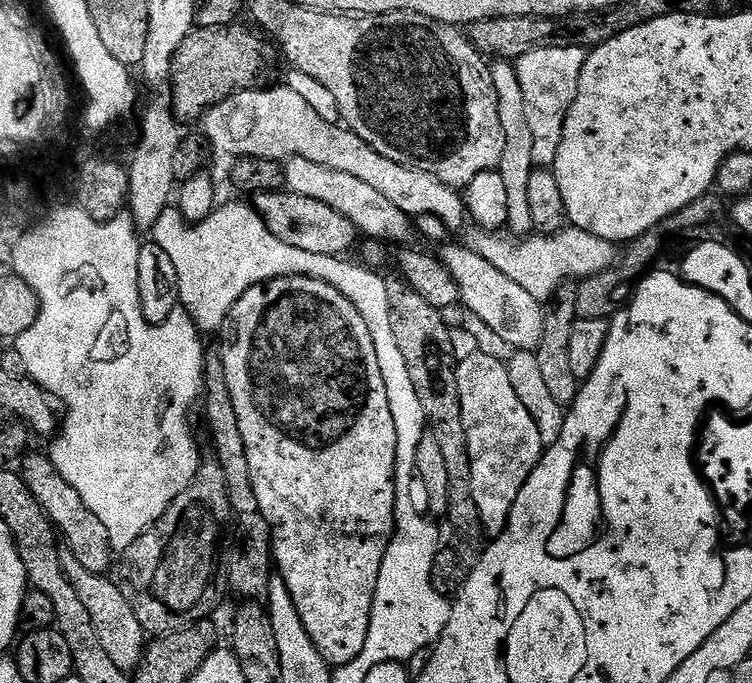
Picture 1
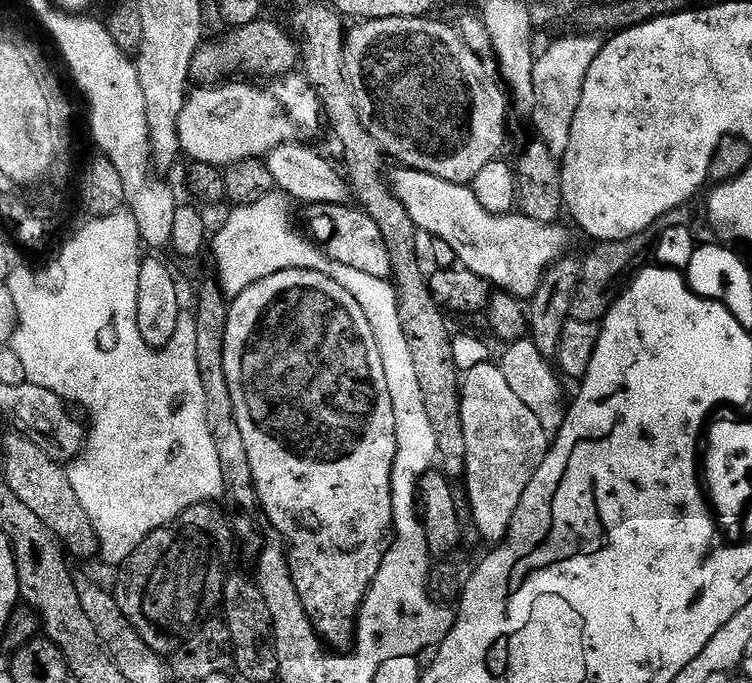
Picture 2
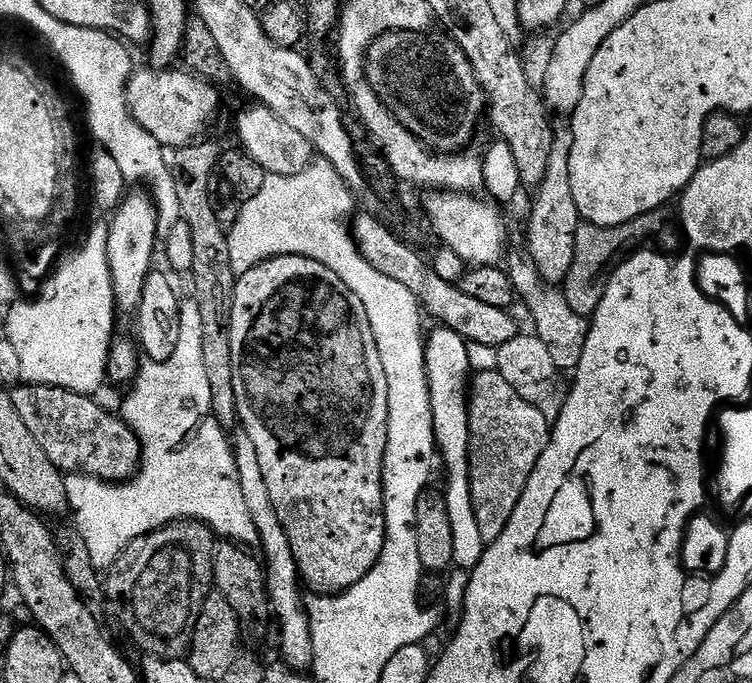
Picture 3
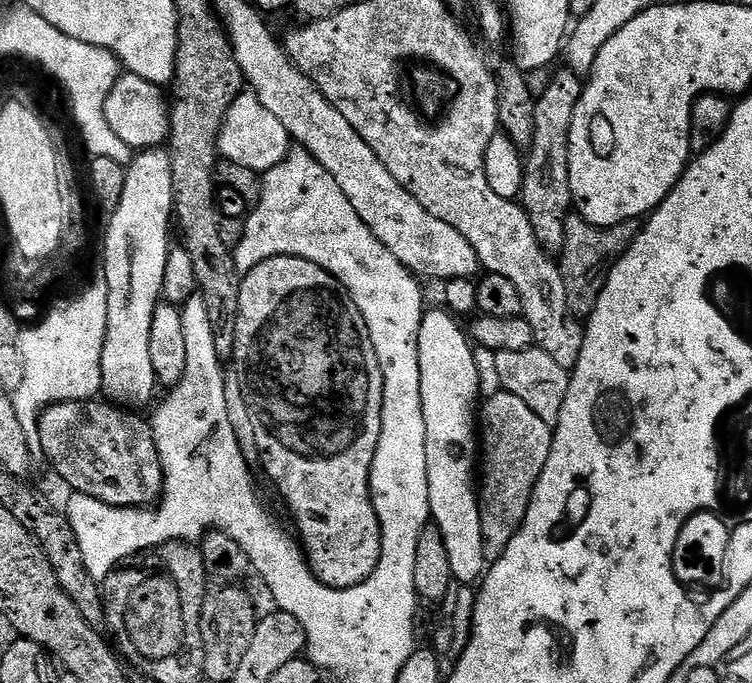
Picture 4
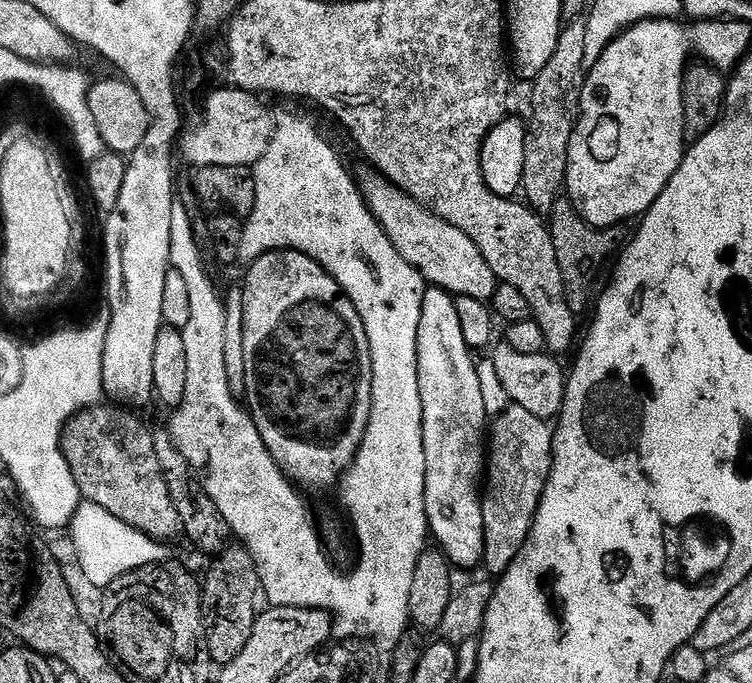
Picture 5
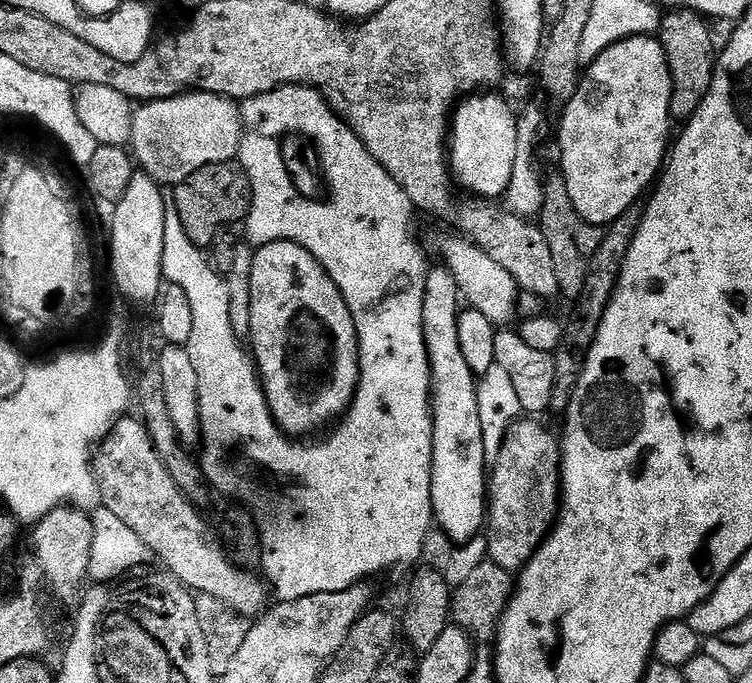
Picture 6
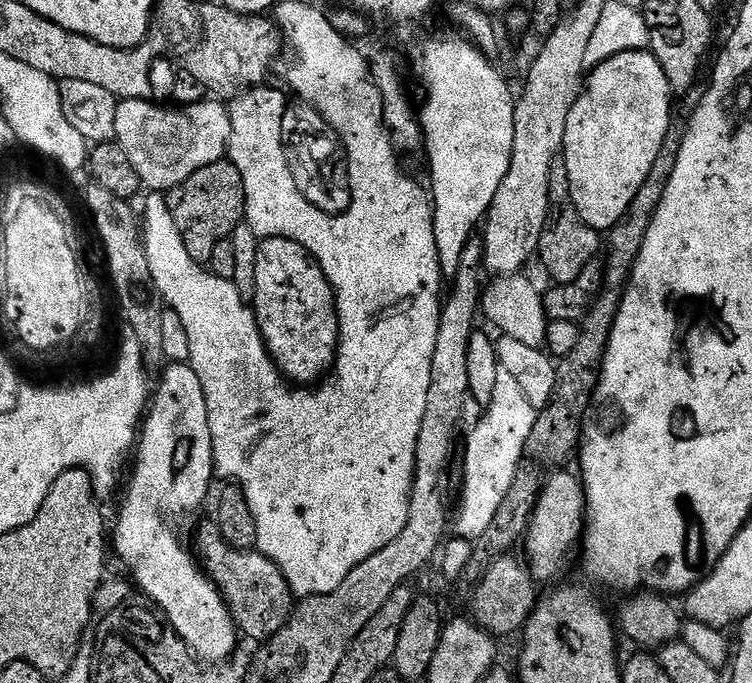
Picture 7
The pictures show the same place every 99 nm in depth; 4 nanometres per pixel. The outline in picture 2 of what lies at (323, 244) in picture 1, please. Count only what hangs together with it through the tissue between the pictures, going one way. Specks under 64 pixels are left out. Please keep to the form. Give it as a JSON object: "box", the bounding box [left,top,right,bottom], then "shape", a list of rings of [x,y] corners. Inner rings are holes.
{"box":[304,203,392,280],"shape":[[[309,203],[304,212],[304,220],[308,223],[307,235],[313,241],[316,239],[317,245],[325,244],[333,261],[346,264],[354,270],[362,270],[374,278],[388,280],[392,274],[392,258],[390,250],[386,248],[386,238],[382,236],[382,230],[378,230],[378,222],[374,222],[374,218],[370,218],[370,214],[366,214],[363,208],[348,207],[347,203]]]}

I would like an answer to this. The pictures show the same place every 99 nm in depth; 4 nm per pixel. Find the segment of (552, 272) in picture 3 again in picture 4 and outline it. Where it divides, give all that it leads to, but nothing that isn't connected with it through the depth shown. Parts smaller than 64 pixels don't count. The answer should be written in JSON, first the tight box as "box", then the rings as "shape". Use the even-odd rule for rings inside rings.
{"box":[518,70,584,254],"shape":[[[563,70],[544,88],[544,93],[536,96],[534,110],[534,138],[532,145],[526,150],[524,162],[524,181],[520,187],[518,197],[524,212],[530,218],[530,226],[534,226],[534,234],[544,251],[549,254],[558,254],[564,248],[566,238],[566,218],[573,211],[572,191],[570,190],[570,126],[574,122],[574,110],[584,93],[584,84],[581,77],[571,70]]]}

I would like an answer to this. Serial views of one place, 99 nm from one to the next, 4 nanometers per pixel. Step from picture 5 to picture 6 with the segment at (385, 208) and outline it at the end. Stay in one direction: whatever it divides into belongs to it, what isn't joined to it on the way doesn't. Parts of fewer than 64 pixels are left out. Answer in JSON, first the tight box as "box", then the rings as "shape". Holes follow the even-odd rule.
{"box":[440,235,518,326],"shape":[[[459,235],[448,236],[440,244],[440,256],[443,267],[458,282],[458,290],[463,303],[473,312],[484,315],[495,326],[508,326],[516,316],[516,295],[518,289],[514,278],[502,270],[490,254],[483,252],[471,239],[461,238]],[[457,236],[457,237],[456,237]],[[460,239],[460,240],[459,240]]]}

